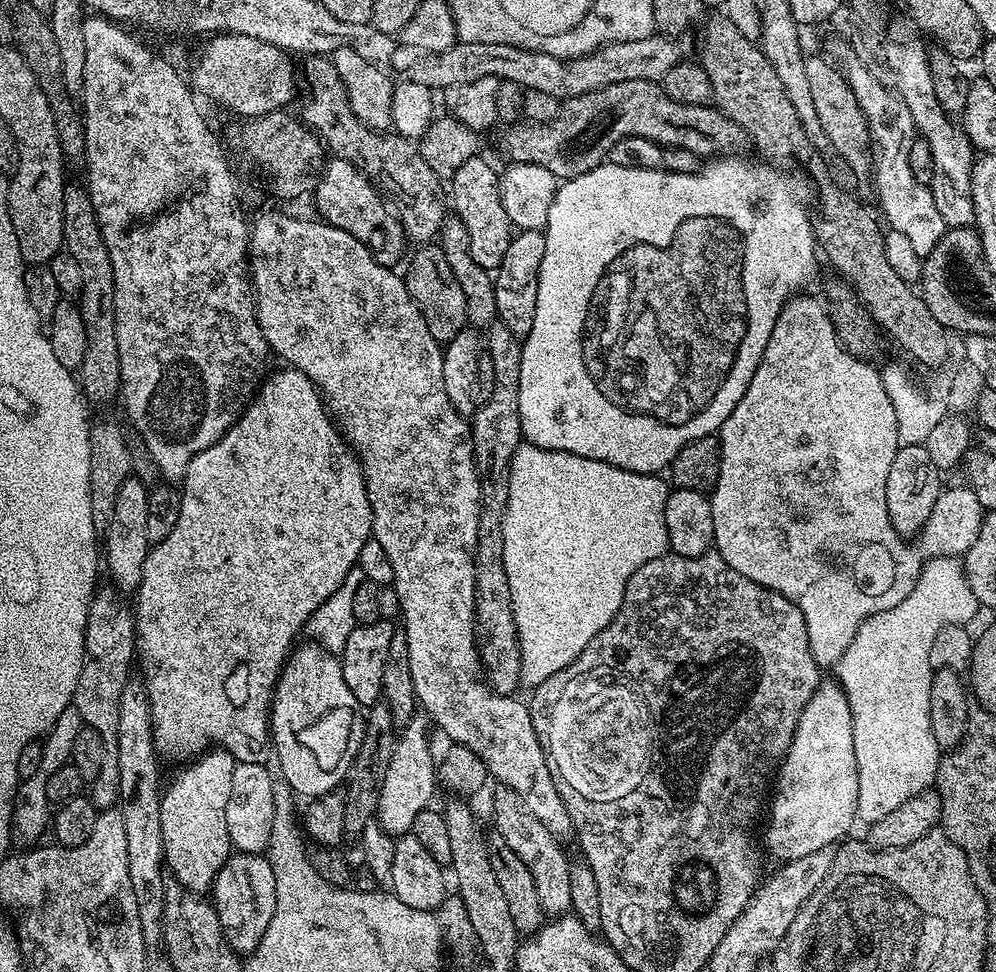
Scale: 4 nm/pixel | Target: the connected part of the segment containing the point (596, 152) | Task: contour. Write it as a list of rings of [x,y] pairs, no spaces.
[[[627,80],[614,82],[610,86],[602,86],[598,90],[590,90],[586,94],[578,94],[574,98],[563,101],[558,114],[550,122],[534,124],[531,122],[516,122],[504,136],[504,148],[508,151],[508,160],[514,164],[533,164],[546,166],[550,174],[558,178],[571,178],[578,174],[586,174],[607,161],[614,142],[622,138],[638,136],[650,138],[659,144],[671,148],[690,150],[701,158],[720,158],[732,154],[735,148],[746,144],[746,133],[739,124],[730,119],[725,112],[708,104],[683,104],[666,94],[666,90],[654,80]]]

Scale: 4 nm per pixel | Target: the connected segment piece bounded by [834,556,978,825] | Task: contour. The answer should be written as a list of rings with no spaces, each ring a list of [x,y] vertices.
[[[934,556],[924,562],[924,569],[920,572],[918,582],[910,590],[910,594],[906,594],[906,598],[902,598],[902,602],[898,602],[890,610],[882,610],[878,614],[866,618],[862,622],[862,626],[858,626],[858,632],[854,634],[854,642],[850,642],[850,646],[846,646],[839,664],[835,665],[834,672],[840,675],[838,683],[844,689],[852,715],[854,758],[858,762],[858,806],[856,807],[856,814],[861,821],[864,820],[865,825],[878,822],[878,818],[898,810],[898,806],[902,806],[902,802],[906,802],[906,798],[914,798],[914,794],[927,792],[935,785],[942,749],[938,746],[938,742],[934,742],[934,730],[930,730],[930,682],[934,671],[930,662],[930,646],[934,646],[934,637],[937,636],[938,630],[942,630],[948,624],[971,625],[970,622],[975,618],[976,611],[978,611],[978,605],[968,585],[963,563],[955,556]]]

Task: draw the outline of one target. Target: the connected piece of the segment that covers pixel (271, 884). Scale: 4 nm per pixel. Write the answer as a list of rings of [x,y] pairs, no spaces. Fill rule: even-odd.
[[[237,851],[229,856],[222,870],[218,870],[210,900],[233,952],[251,954],[262,942],[262,934],[266,934],[266,926],[270,926],[276,909],[276,879],[267,855]]]

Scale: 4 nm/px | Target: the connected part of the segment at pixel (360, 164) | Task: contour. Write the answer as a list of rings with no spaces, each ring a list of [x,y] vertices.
[[[312,54],[302,64],[302,76],[308,79],[308,101],[298,112],[303,120],[321,140],[325,149],[335,159],[350,162],[368,175],[393,201],[400,203],[398,215],[409,241],[432,242],[440,235],[446,215],[446,184],[434,170],[430,170],[426,158],[422,158],[419,147],[409,137],[392,130],[368,128],[350,110],[350,98],[346,98],[346,86],[338,78],[331,59],[324,54]]]

